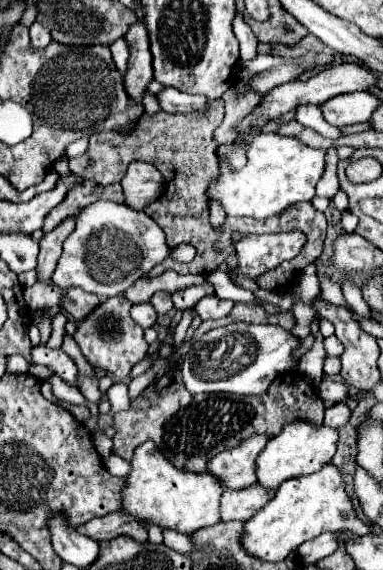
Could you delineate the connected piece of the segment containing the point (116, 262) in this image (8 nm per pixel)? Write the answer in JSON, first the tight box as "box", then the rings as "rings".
{"box":[51,201,197,299],"rings":[[[97,201],[79,213],[75,231],[63,241],[63,253],[51,279],[61,289],[79,287],[83,291],[109,299],[121,295],[163,259],[173,257],[175,261],[189,263],[193,261],[195,253],[197,251],[193,249],[193,245],[179,245],[169,249],[161,227],[143,211],[135,211],[125,203]]]}

